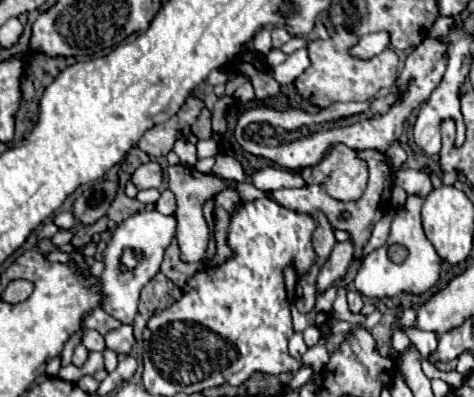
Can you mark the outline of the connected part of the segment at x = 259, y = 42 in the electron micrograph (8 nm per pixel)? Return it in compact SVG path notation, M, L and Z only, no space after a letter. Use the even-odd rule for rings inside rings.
M262 29L254 35L252 45L258 53L268 53L272 49L272 39L270 39L270 29Z

